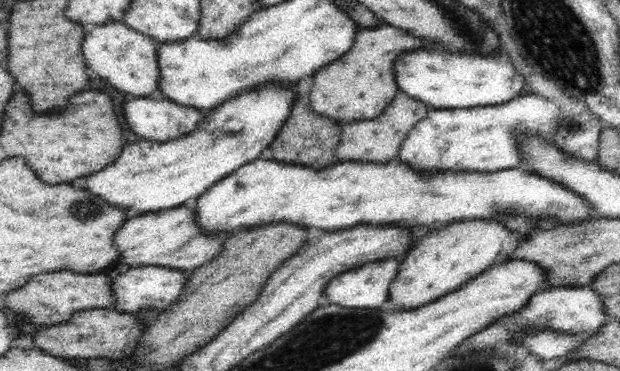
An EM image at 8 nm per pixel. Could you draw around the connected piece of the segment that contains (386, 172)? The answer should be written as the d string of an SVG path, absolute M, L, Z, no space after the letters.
M255 159L243 165L239 170L231 173L227 178L216 182L192 203L195 224L200 232L206 236L231 235L250 229L263 227L278 222L299 225L310 231L337 230L344 227L355 226L356 223L387 222L388 219L406 219L406 222L423 222L431 226L431 222L464 221L465 219L489 219L499 212L514 212L531 215L531 217L544 217L555 215L567 224L588 219L591 215L591 206L576 196L575 193L547 177L536 176L525 168L508 168L490 173L469 172L435 172L420 176L414 170L402 164L399 160L391 159L383 164L374 164L369 161L338 162L326 166L323 170L309 169L303 165L287 164L275 159Z

